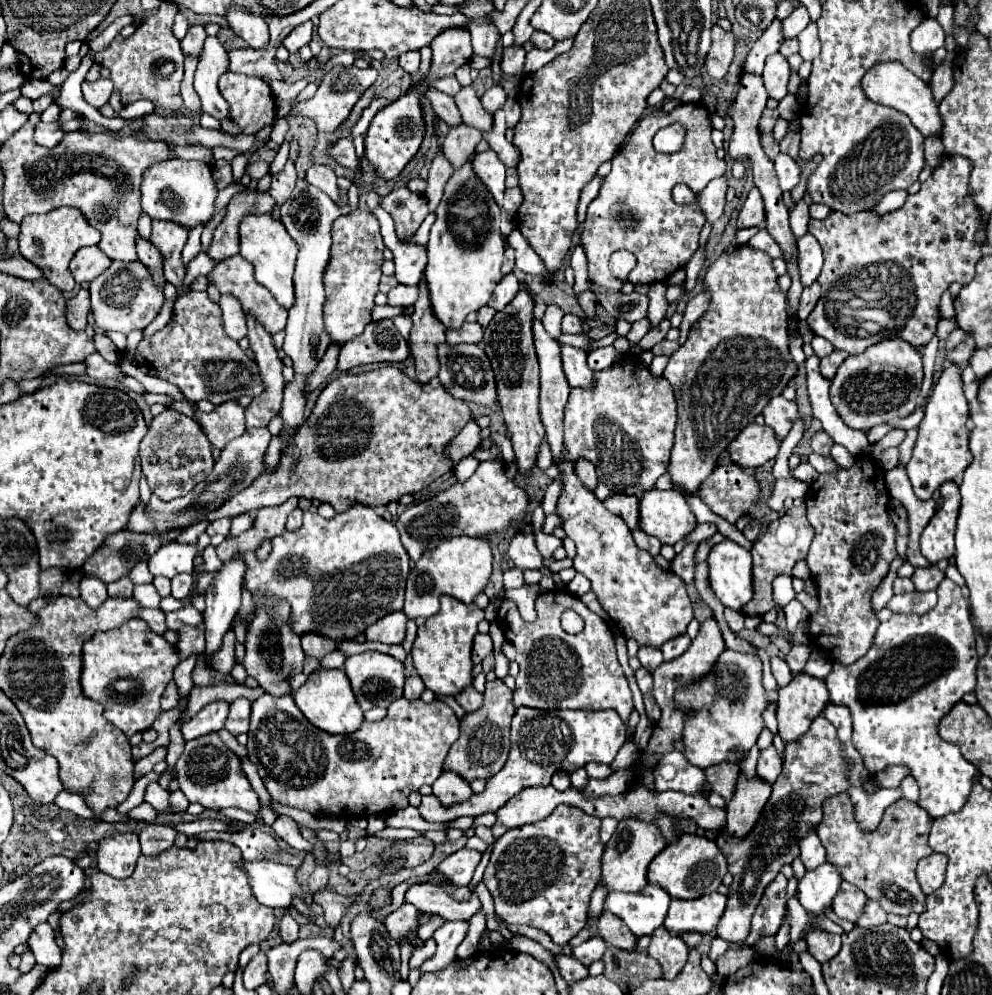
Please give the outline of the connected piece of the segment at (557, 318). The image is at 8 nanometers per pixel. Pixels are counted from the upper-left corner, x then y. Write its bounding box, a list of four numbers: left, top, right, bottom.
[543,306,565,338]

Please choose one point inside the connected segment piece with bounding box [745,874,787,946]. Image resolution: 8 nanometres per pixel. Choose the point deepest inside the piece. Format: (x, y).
(768, 917)

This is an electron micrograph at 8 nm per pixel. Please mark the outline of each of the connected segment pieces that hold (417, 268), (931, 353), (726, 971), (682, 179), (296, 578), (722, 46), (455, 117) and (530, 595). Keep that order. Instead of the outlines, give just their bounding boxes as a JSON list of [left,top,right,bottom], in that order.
[[373,208,427,286],[920,335,939,398],[715,948,755,978],[581,102,725,292],[235,506,409,642],[705,24,735,80],[425,88,461,126],[505,584,543,622]]

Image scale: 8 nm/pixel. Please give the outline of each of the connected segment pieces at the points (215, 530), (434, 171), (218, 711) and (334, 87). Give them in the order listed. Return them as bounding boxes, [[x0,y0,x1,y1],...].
[[205,518,231,536],[425,150,453,212],[181,702,229,742],[291,66,377,132]]

